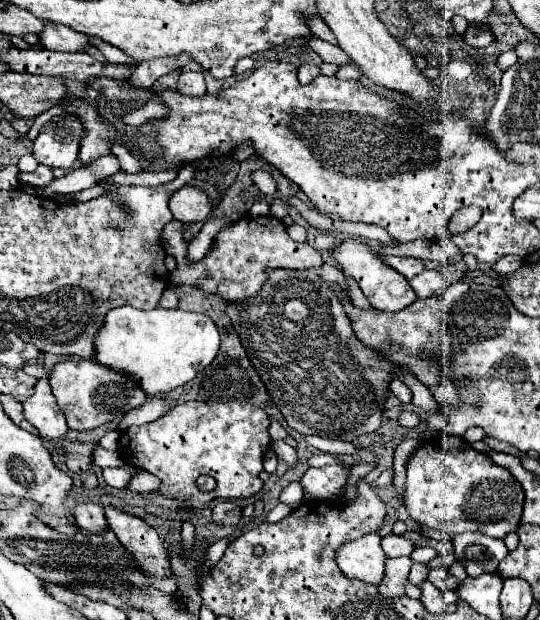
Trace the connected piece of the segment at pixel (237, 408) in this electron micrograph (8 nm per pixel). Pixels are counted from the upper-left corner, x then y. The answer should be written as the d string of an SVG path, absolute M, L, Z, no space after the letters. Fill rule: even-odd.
M182 403L148 425L128 427L126 431L122 431L122 437L118 441L118 453L126 465L144 469L160 479L162 485L156 493L182 499L188 503L190 509L198 513L204 507L208 507L208 503L214 499L252 497L264 487L260 471L262 471L264 451L270 445L268 425L270 417L260 407L254 407L250 403ZM200 475L214 477L218 483L216 489L210 493L202 493L196 487L196 479Z

